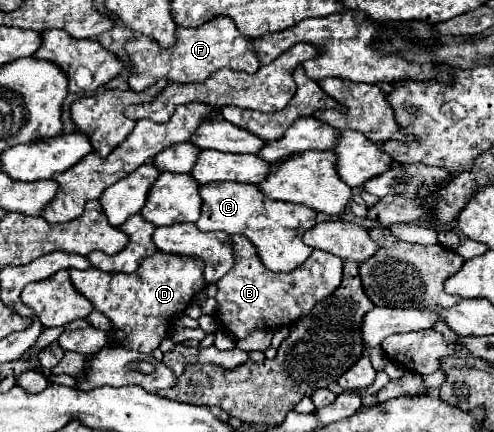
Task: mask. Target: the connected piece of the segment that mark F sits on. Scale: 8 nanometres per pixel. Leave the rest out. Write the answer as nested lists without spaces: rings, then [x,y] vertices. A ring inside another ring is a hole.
[[[217,16],[197,28],[177,28],[177,44],[173,48],[161,48],[151,36],[133,36],[125,50],[131,58],[131,90],[147,90],[157,80],[167,78],[169,82],[205,82],[219,68],[245,70],[249,74],[259,70],[259,58],[251,50],[253,40],[243,36],[229,16]]]

